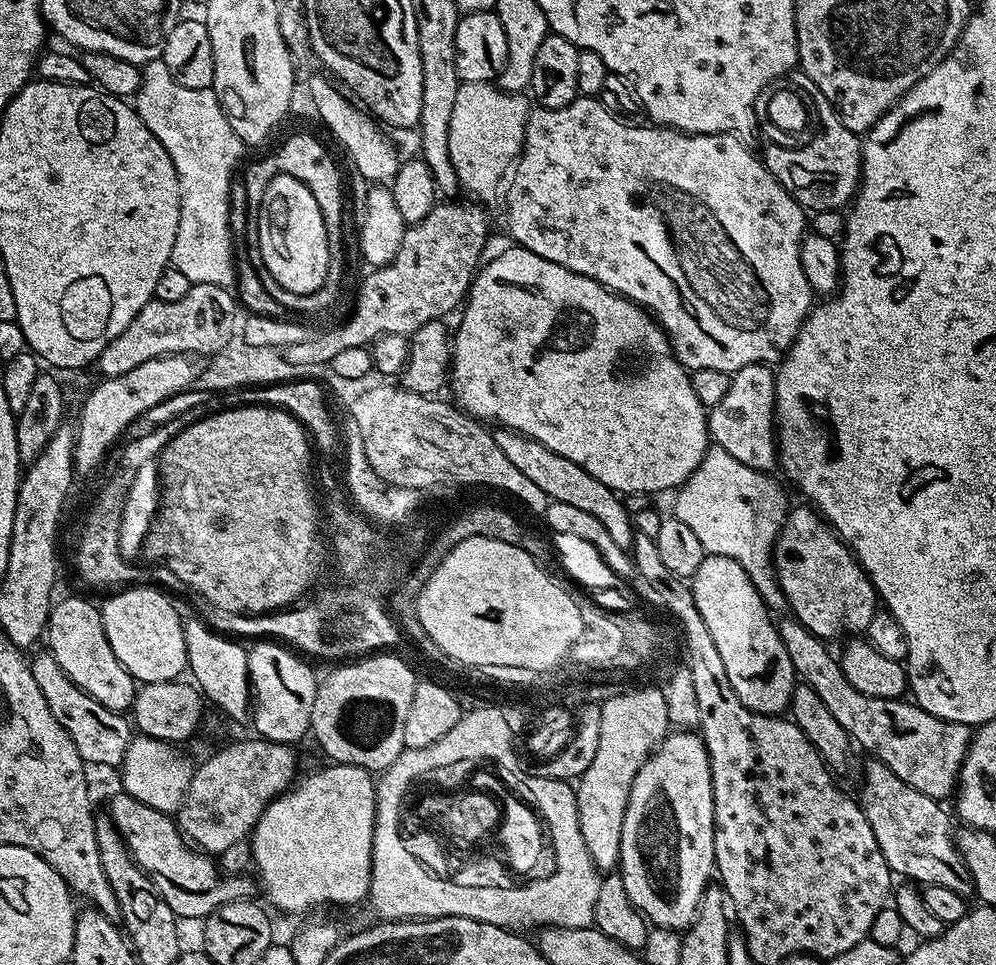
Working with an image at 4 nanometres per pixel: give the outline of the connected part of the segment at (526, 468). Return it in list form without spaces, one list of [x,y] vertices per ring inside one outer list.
[[[497,427],[494,432],[498,442],[498,450],[506,454],[506,458],[514,465],[525,478],[530,478],[538,490],[548,495],[549,501],[557,500],[566,502],[569,506],[575,506],[586,510],[610,534],[610,539],[615,545],[625,549],[631,549],[634,535],[634,516],[627,512],[623,499],[610,486],[598,482],[594,474],[582,470],[578,462],[570,462],[570,458],[562,458],[562,454],[554,454],[546,446],[542,446],[534,438],[523,436],[521,432],[514,432],[511,428]]]

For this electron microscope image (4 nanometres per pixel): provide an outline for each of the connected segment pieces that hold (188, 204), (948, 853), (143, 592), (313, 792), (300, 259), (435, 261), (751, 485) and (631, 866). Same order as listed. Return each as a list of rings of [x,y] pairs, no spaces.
[[[162,58],[143,65],[140,72],[140,89],[136,91],[134,107],[146,130],[150,130],[150,134],[154,134],[158,142],[162,142],[166,154],[170,154],[170,162],[174,162],[174,170],[178,174],[180,217],[171,267],[181,270],[182,274],[195,284],[231,287],[235,283],[235,261],[232,254],[232,231],[228,228],[228,191],[237,171],[236,163],[246,151],[244,141],[238,138],[238,134],[234,134],[215,92],[211,88],[182,86],[182,82],[178,82],[174,74],[170,74]]]
[[[872,758],[869,761],[864,768],[864,785],[858,796],[889,870],[920,886],[946,886],[946,890],[954,890],[959,896],[971,897],[974,892],[972,876],[956,847],[954,827],[944,813],[945,805],[914,790],[914,786],[906,786],[906,782],[902,782],[902,778],[881,760]]]
[[[128,586],[116,593],[117,596],[110,597],[100,608],[114,658],[118,658],[118,662],[122,662],[124,669],[140,684],[183,677],[188,666],[184,620],[167,600],[169,597],[156,586]]]
[[[335,762],[325,765],[309,776],[301,775],[293,787],[271,800],[250,833],[254,872],[260,875],[269,902],[284,912],[304,912],[319,904],[356,904],[372,887],[377,781],[367,768]]]
[[[283,174],[274,177],[261,203],[259,230],[262,259],[275,281],[293,294],[315,297],[328,280],[330,250],[314,194],[298,178]]]
[[[468,200],[461,204],[438,202],[422,222],[407,225],[398,254],[394,254],[390,263],[373,267],[369,271],[372,273],[361,282],[352,317],[329,332],[309,335],[306,342],[300,342],[300,347],[281,352],[279,362],[288,368],[308,368],[311,364],[328,366],[334,354],[341,350],[363,348],[386,334],[411,337],[418,326],[426,326],[431,320],[444,320],[447,312],[456,307],[457,311],[465,303],[468,289],[482,264],[480,255],[488,244],[485,205]]]
[[[709,447],[698,470],[694,470],[675,493],[674,516],[694,530],[707,555],[734,558],[738,566],[750,574],[750,582],[754,582],[769,609],[776,610],[783,609],[786,601],[776,581],[776,573],[772,571],[772,550],[784,517],[790,511],[790,503],[772,478],[765,472],[742,466],[742,462],[738,462],[734,454],[726,454],[726,450]]]
[[[692,730],[669,731],[638,770],[630,790],[626,818],[622,822],[620,877],[626,886],[626,894],[630,894],[630,902],[634,902],[649,925],[679,933],[692,925],[696,907],[716,872],[715,833],[712,775],[704,737]]]

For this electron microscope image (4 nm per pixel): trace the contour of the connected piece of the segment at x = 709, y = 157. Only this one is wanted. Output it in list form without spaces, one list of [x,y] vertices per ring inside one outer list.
[[[580,96],[574,103],[565,108],[537,107],[535,110],[529,111],[528,125],[524,131],[524,147],[520,149],[519,157],[514,164],[514,171],[507,181],[506,192],[508,188],[508,197],[504,200],[504,216],[508,219],[509,234],[516,239],[513,241],[515,241],[519,247],[538,254],[538,258],[546,258],[558,266],[566,266],[566,270],[570,270],[574,274],[582,274],[586,278],[598,282],[603,288],[608,289],[608,291],[616,292],[619,296],[625,296],[626,299],[634,301],[635,304],[639,304],[641,308],[651,313],[656,323],[659,324],[670,337],[670,343],[674,349],[676,361],[692,372],[697,372],[698,370],[722,370],[723,372],[731,374],[742,370],[742,366],[750,366],[751,364],[775,365],[784,359],[785,352],[788,351],[793,340],[796,339],[800,327],[804,325],[804,319],[808,317],[809,312],[811,312],[814,307],[814,293],[810,282],[806,282],[806,274],[802,270],[802,262],[800,261],[800,243],[802,243],[806,235],[806,227],[804,228],[805,209],[801,208],[800,203],[779,184],[774,178],[774,174],[770,174],[770,170],[764,165],[763,159],[761,159],[757,153],[755,156],[755,154],[748,149],[749,145],[745,143],[745,141],[739,140],[737,136],[732,135],[731,132],[690,136],[687,132],[677,132],[675,128],[665,128],[663,126],[639,128],[638,125],[632,123],[636,122],[625,122],[619,116],[611,116],[606,110],[606,106],[602,106],[599,99],[591,96]]]

